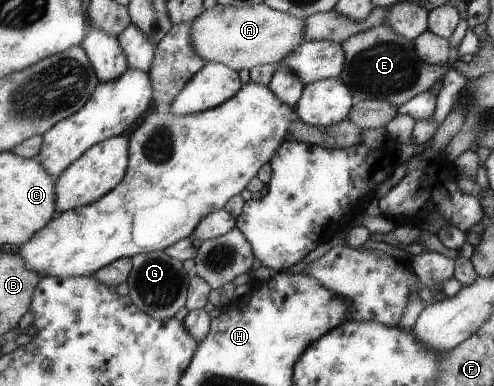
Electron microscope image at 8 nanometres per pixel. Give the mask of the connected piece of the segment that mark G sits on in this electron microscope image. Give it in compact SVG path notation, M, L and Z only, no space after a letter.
M165 251L137 253L132 257L129 275L129 298L141 312L157 320L170 319L186 306L191 274L183 269L183 262L170 257Z

